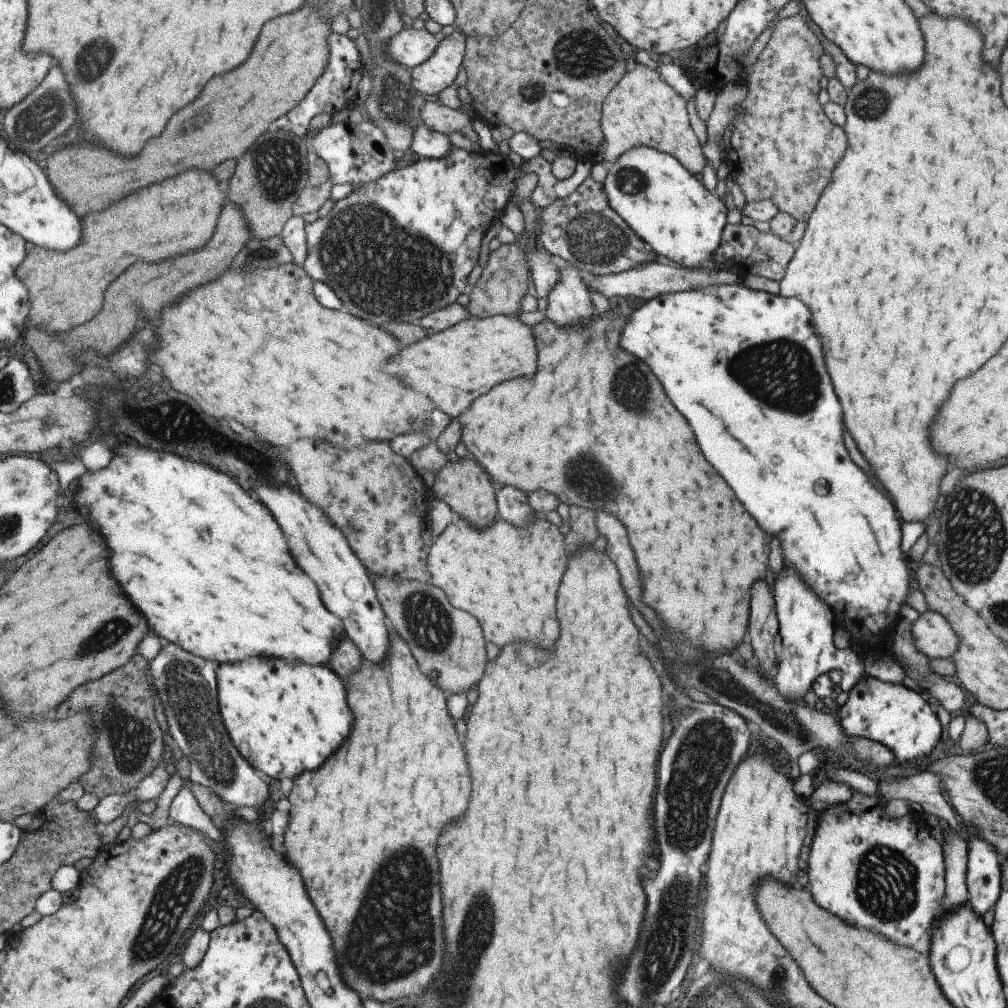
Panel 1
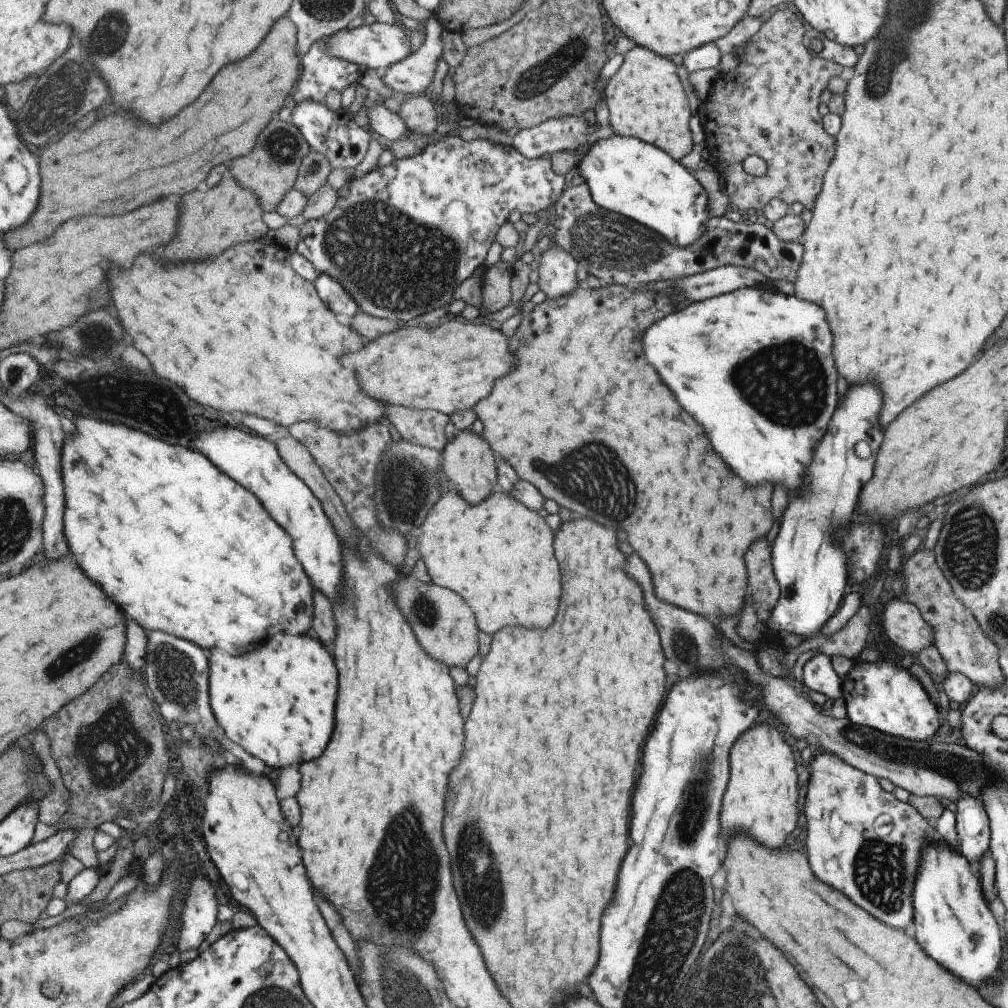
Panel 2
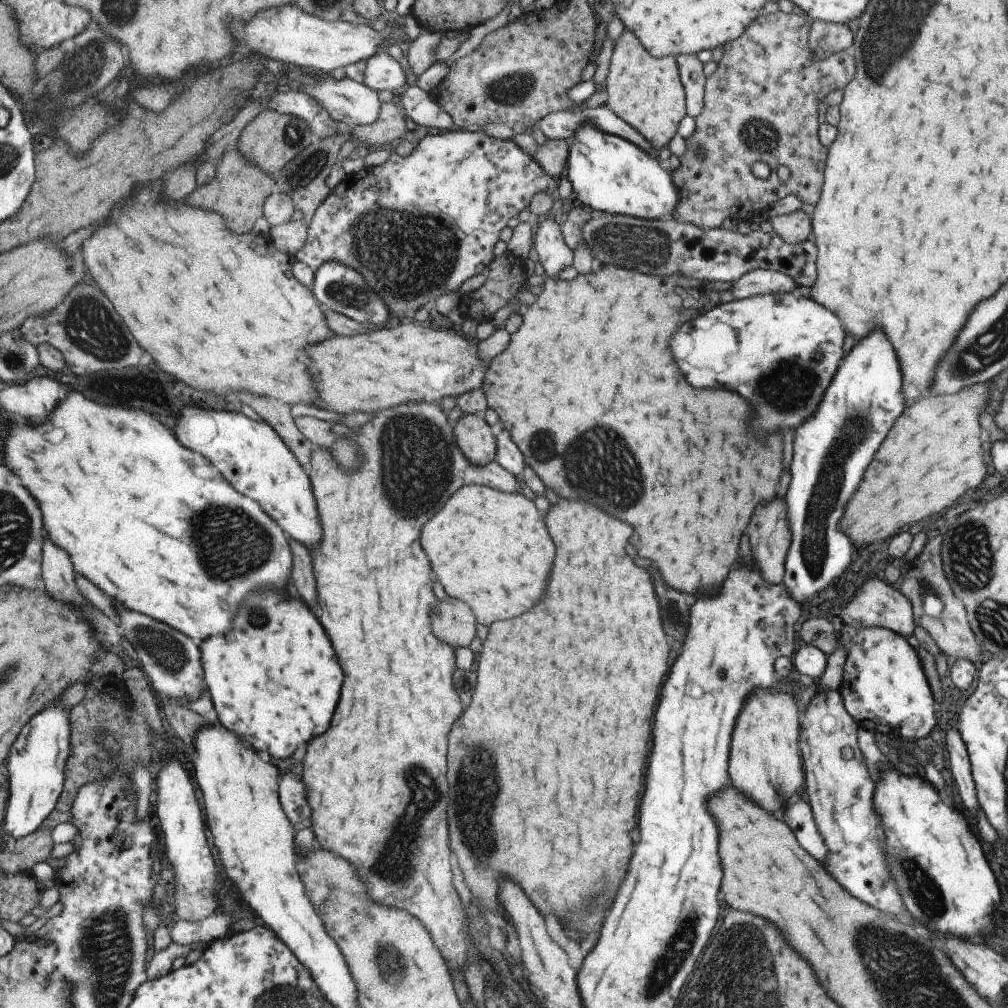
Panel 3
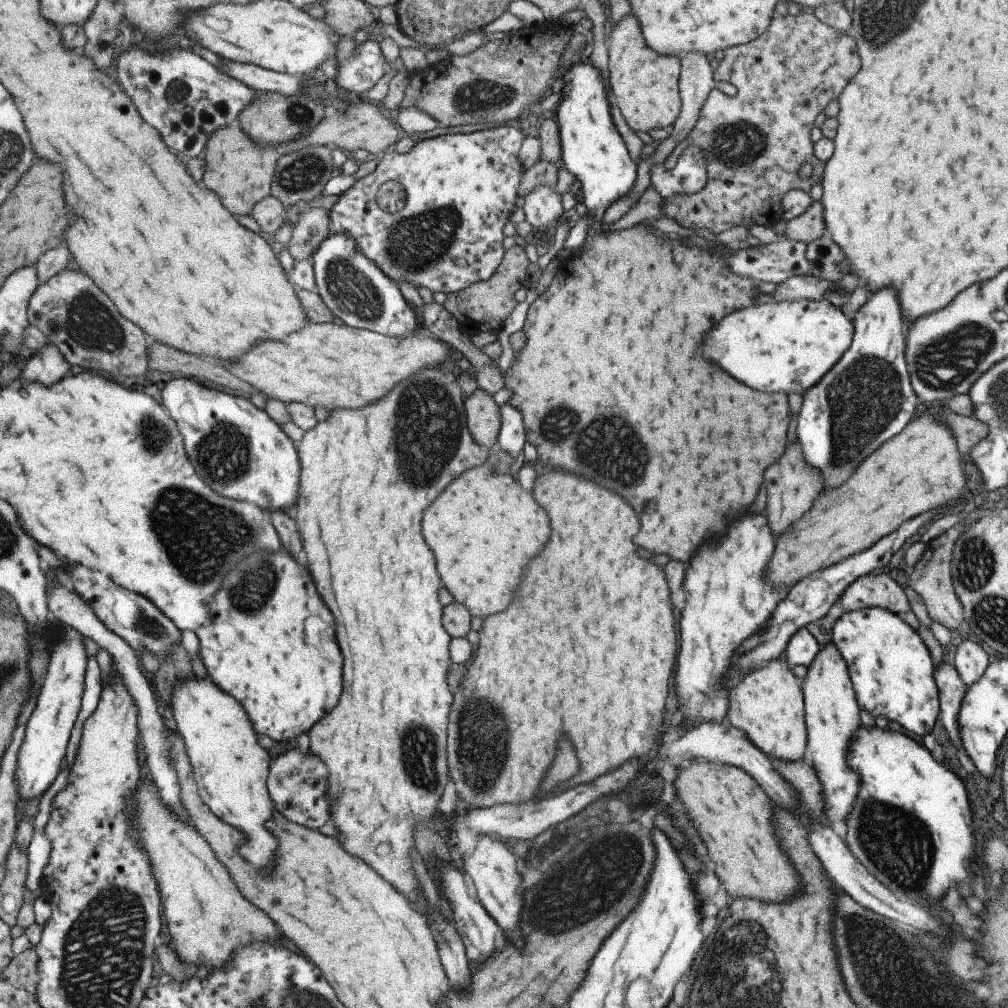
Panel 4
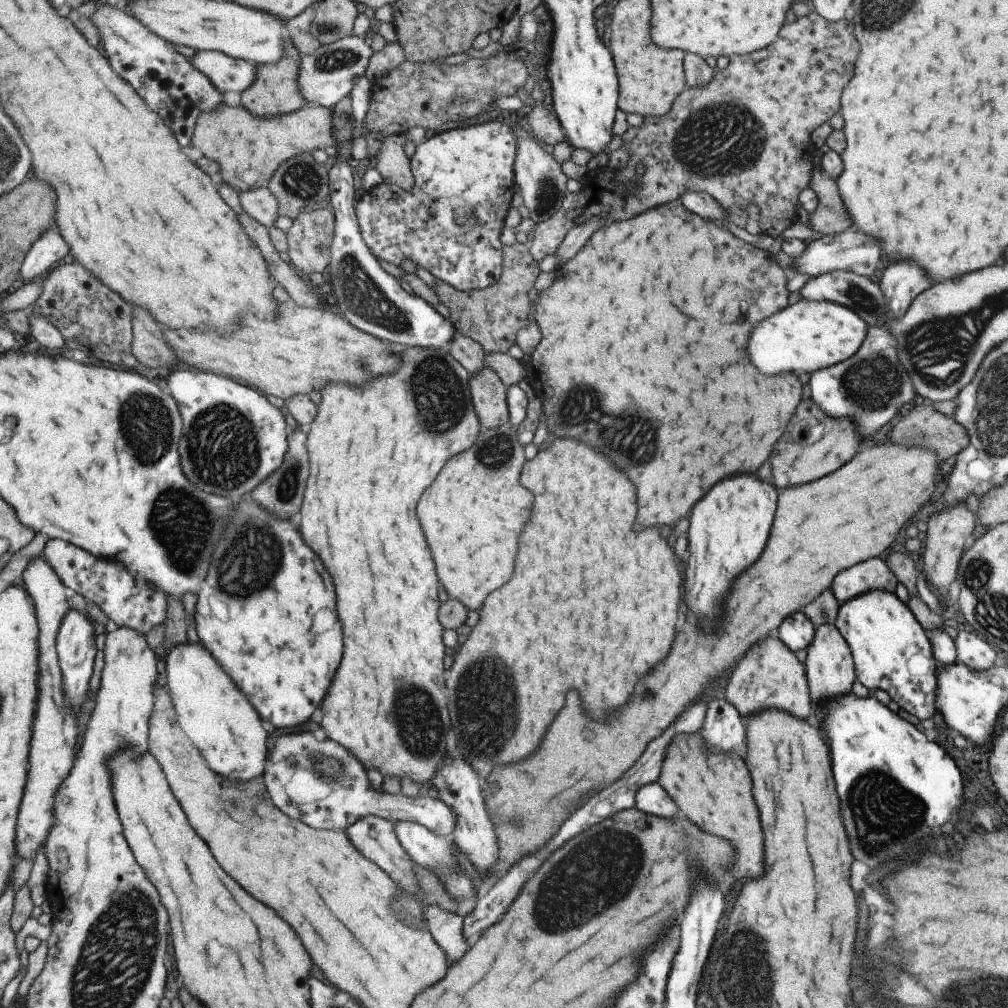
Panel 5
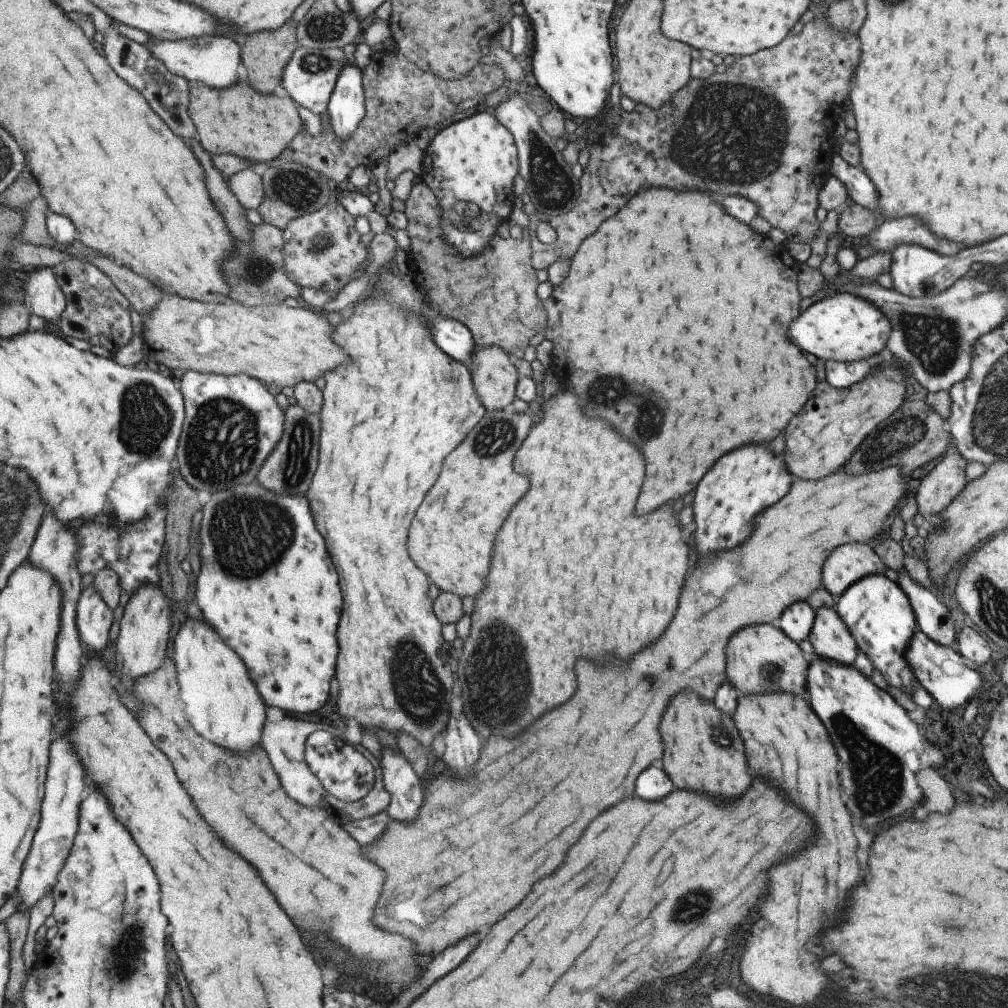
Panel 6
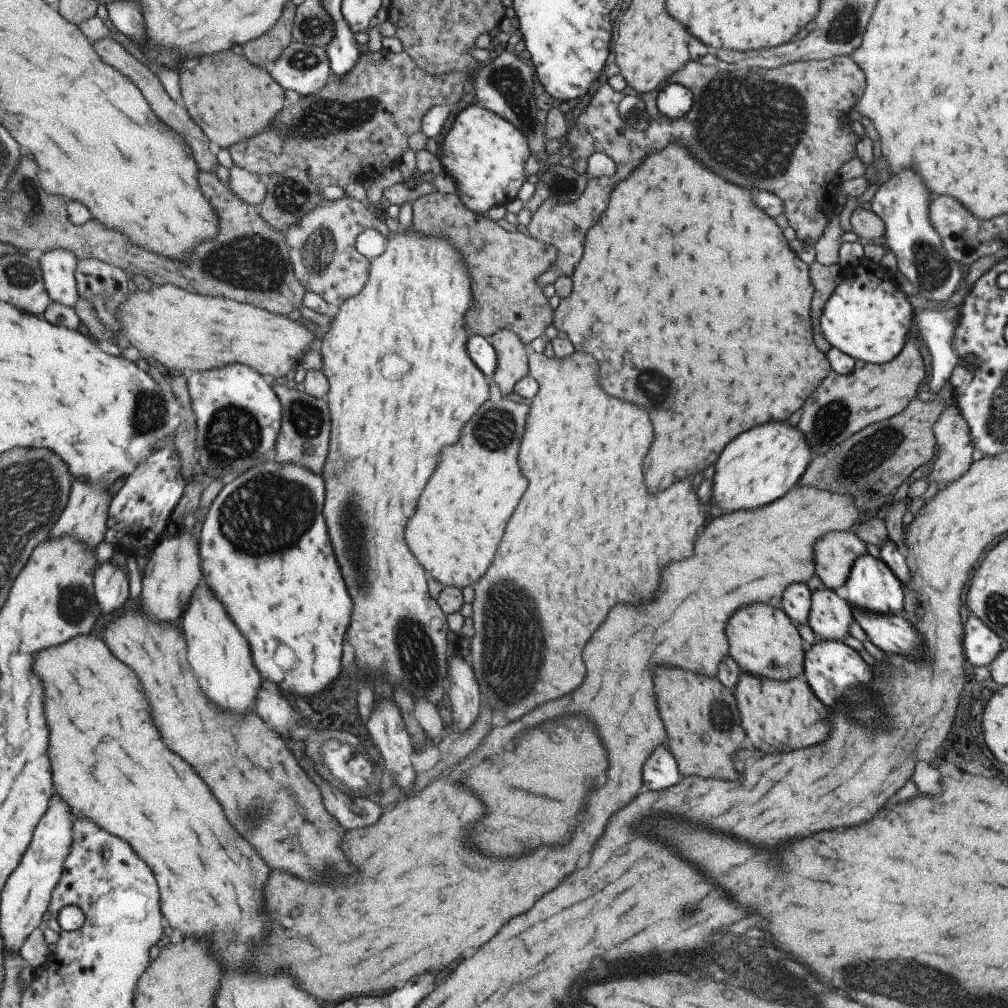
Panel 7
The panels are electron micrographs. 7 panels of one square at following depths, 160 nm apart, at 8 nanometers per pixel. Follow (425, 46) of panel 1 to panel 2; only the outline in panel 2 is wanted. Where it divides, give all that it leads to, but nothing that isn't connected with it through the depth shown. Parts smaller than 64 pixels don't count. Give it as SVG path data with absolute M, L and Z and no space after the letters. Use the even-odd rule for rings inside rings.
M371 22L362 23L351 29L341 29L331 33L324 41L326 45L326 55L334 59L341 59L357 66L361 69L373 68L373 70L383 71L390 64L401 60L409 53L409 36L407 31L401 30L394 23Z

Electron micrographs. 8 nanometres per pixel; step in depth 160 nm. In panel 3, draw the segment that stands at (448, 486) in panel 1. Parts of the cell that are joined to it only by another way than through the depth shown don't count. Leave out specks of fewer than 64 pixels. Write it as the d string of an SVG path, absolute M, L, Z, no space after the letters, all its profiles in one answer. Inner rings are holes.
M462 414L455 421L451 434L456 446L471 463L482 467L494 460L496 440L479 415Z

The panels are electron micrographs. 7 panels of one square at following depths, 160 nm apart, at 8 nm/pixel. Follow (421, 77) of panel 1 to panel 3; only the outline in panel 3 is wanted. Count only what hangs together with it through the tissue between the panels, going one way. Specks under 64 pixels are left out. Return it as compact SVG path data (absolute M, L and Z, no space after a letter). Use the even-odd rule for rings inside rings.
M379 47L378 51L366 58L362 76L361 84L376 93L380 90L399 93L413 82L401 70L397 61L388 55L385 47Z

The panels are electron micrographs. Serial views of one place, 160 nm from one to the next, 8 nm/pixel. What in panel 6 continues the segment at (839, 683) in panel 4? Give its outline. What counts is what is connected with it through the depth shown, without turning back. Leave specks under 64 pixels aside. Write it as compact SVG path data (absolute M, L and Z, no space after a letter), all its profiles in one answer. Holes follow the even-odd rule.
M816 608L808 639L815 656L836 663L853 664L858 646L834 608Z

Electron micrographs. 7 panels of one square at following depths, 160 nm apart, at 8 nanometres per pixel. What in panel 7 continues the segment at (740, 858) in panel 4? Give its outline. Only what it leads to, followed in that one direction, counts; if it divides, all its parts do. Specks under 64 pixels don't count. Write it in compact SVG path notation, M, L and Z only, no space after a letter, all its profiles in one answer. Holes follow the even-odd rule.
M653 668L653 682L655 682L655 696L659 714L667 734L667 746L675 756L677 768L681 774L697 774L703 778L721 778L721 780L735 780L737 774L731 764L731 752L741 748L745 732L739 724L739 714L735 708L735 700L731 692L717 680L697 672L687 672L683 668Z

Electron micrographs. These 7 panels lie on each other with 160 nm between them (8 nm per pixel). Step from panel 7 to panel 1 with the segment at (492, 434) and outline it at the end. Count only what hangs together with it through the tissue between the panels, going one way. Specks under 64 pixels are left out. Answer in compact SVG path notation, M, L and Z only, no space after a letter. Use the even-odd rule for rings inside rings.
M454 515L452 522L443 528L428 548L427 581L442 590L455 608L461 608L477 618L487 642L503 646L507 642L525 640L547 648L559 632L555 620L555 592L565 572L567 553L563 538L559 529L543 515L520 527L496 517L489 526L482 529L476 529L466 520Z

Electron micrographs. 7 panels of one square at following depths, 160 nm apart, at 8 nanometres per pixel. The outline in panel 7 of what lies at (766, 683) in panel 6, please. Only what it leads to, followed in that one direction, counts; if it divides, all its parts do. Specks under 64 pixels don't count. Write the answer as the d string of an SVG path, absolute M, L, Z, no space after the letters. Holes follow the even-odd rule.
M749 604L747 608L739 608L731 620L727 620L725 636L729 646L729 656L739 664L741 671L752 675L786 681L790 678L803 677L803 653L801 635L797 626L780 609L767 604Z

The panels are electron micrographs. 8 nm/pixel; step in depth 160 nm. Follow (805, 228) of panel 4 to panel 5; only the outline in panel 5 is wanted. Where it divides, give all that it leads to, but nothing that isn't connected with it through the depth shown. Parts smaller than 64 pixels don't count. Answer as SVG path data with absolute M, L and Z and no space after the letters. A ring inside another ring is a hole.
M813 166L808 187L818 196L818 205L810 214L811 224L807 226L819 235L839 234L852 228L852 220L836 190L835 180L825 175L820 166Z

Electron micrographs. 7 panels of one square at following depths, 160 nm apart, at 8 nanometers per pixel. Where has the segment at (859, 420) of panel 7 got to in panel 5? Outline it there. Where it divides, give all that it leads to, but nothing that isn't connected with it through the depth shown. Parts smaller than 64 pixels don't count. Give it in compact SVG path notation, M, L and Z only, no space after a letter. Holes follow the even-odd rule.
M810 398L800 400L796 406L793 416L789 419L789 424L783 432L783 436L779 436L779 440L775 442L773 454L769 456L772 470L773 486L777 490L783 490L787 487L797 487L800 484L810 483L817 480L833 470L837 470L842 464L845 464L856 452L864 446L862 440L856 433L856 428L849 419L832 419L828 417Z

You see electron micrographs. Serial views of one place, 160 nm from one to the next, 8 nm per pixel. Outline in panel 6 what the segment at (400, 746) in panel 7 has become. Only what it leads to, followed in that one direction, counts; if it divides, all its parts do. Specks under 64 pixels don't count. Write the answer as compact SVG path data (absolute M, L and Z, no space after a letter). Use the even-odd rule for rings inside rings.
M381 748L382 782L385 792L389 792L389 816L393 820L411 822L423 802L421 782L415 776L411 764L401 752L391 748Z

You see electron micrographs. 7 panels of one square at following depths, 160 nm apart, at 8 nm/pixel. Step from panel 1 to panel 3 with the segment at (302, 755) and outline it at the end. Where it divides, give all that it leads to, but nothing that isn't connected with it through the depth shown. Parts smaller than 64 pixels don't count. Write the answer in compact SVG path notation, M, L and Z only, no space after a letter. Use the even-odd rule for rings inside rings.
M267 588L255 592L255 596L251 596L243 608L239 608L235 632L231 632L231 636L205 640L202 650L206 684L211 692L216 719L229 730L237 732L239 738L243 738L243 742L255 750L265 750L273 758L287 758L299 744L325 732L329 726L339 698L341 670L329 638L313 612L287 592L273 592Z

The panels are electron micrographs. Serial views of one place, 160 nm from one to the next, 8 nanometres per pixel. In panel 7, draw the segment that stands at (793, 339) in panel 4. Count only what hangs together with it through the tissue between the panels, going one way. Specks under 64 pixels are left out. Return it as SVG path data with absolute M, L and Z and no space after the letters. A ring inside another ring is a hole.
M855 264L843 275L823 305L819 319L822 335L831 347L854 361L878 365L890 361L899 354L911 332L913 309L907 295L896 286L893 274L889 273L890 278L883 270L879 279L877 272Z

